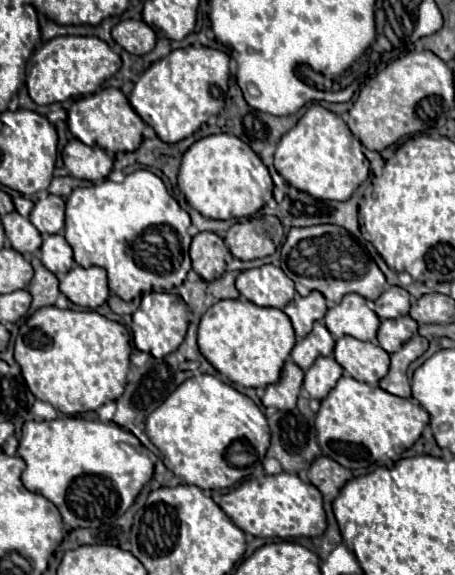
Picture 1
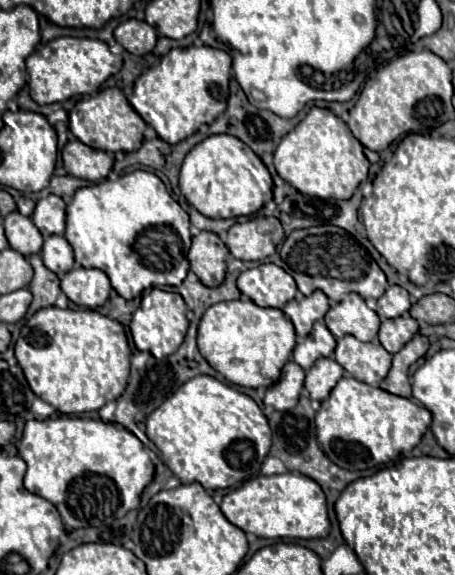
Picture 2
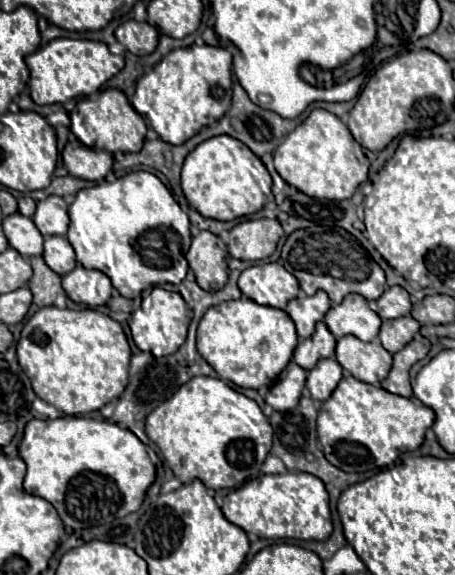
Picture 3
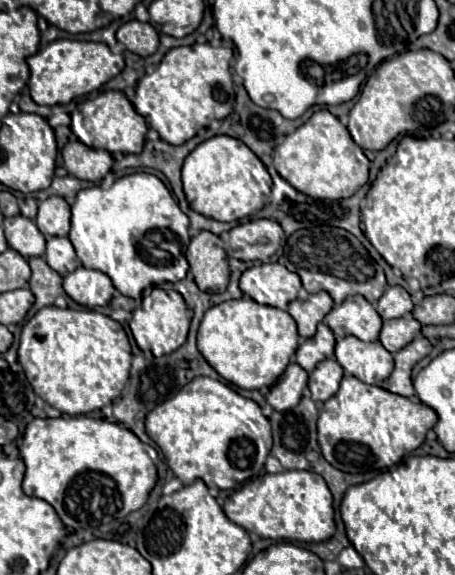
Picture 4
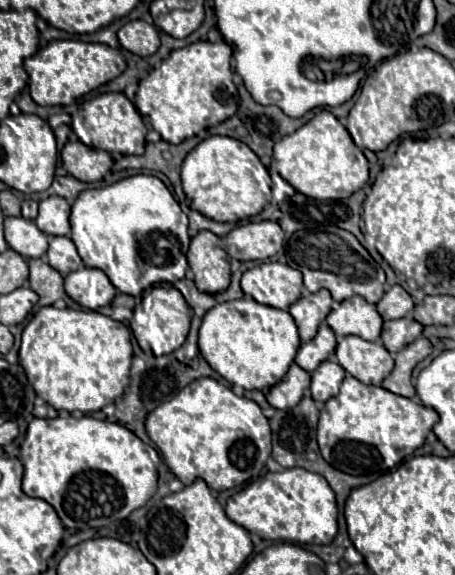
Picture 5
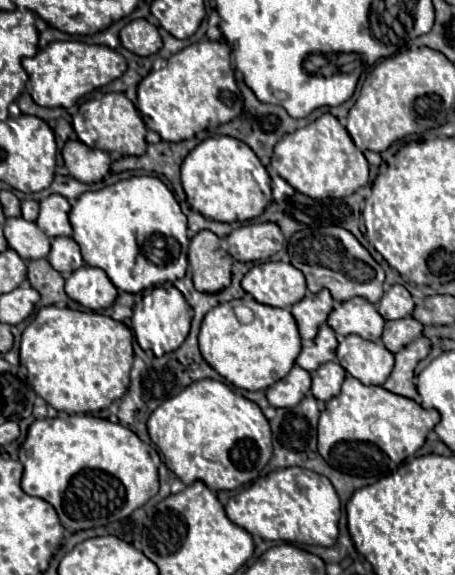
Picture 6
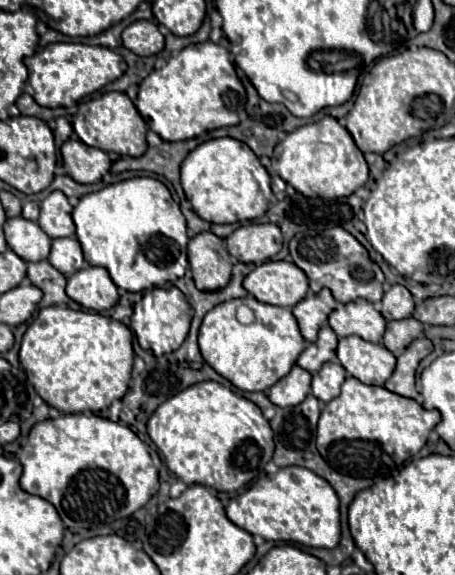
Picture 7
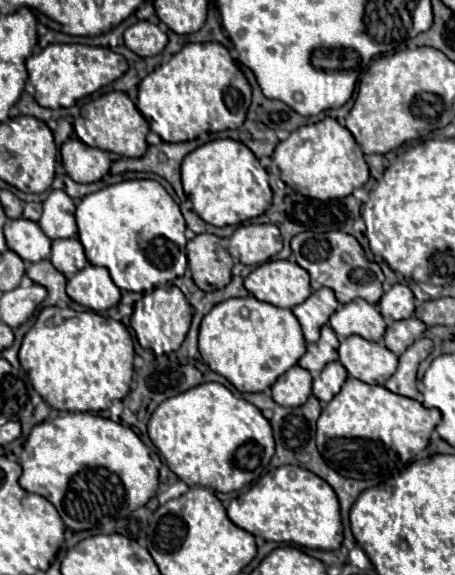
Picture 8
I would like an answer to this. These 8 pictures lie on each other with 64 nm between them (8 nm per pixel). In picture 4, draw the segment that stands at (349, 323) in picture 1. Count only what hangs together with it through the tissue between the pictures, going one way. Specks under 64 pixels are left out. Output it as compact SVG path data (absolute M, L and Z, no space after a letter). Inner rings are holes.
M348 296L342 304L336 304L324 318L336 338L352 334L364 342L378 340L382 320L374 306L364 296Z

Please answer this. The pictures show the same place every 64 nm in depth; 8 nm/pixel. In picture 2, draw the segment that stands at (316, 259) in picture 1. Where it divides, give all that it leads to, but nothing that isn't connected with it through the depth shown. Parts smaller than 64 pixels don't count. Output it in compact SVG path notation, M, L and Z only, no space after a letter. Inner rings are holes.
M338 226L292 230L280 248L280 258L282 268L296 280L296 286L304 296L310 296L314 290L322 290L330 300L340 302L342 296L350 292L356 292L362 298L380 298L388 288L384 272L368 250L358 244L352 234Z

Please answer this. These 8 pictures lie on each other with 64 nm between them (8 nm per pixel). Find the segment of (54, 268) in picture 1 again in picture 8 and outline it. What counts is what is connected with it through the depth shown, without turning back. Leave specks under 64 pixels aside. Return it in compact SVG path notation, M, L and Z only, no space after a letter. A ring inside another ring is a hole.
M64 238L64 240L54 240L52 242L52 254L50 262L54 268L58 268L66 278L74 276L78 270L86 266L86 256L84 248L78 238Z

